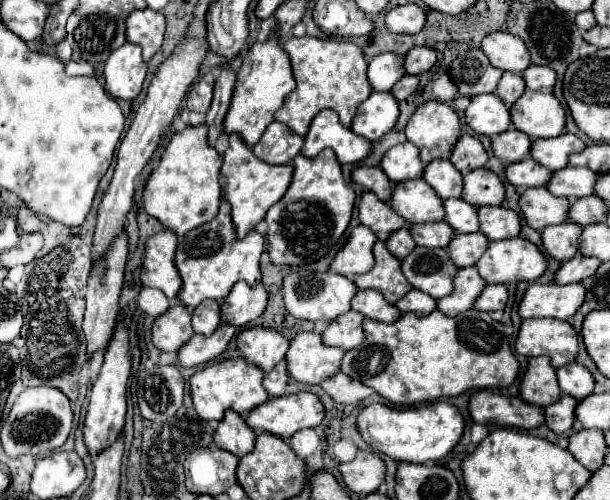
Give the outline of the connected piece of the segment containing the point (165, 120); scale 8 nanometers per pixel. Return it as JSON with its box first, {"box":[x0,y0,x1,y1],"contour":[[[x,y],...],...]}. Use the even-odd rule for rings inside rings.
{"box":[92,40,208,260],"contour":[[[190,40],[190,42],[182,42],[176,46],[174,54],[158,68],[158,72],[154,74],[150,86],[148,86],[148,96],[142,102],[140,110],[134,116],[134,122],[130,126],[130,130],[126,132],[120,148],[118,148],[118,156],[116,156],[116,170],[114,170],[114,178],[110,182],[108,192],[104,194],[100,208],[98,208],[98,224],[96,224],[96,234],[94,234],[94,246],[92,246],[92,260],[98,260],[104,250],[110,246],[110,242],[122,232],[124,224],[126,224],[126,214],[132,208],[132,196],[134,196],[134,182],[138,178],[138,174],[142,172],[142,168],[148,164],[148,160],[152,158],[156,144],[164,132],[166,126],[172,124],[172,118],[176,116],[182,98],[188,90],[188,86],[194,82],[194,78],[198,76],[200,64],[204,60],[204,54],[208,52],[208,42],[206,40]]]}

